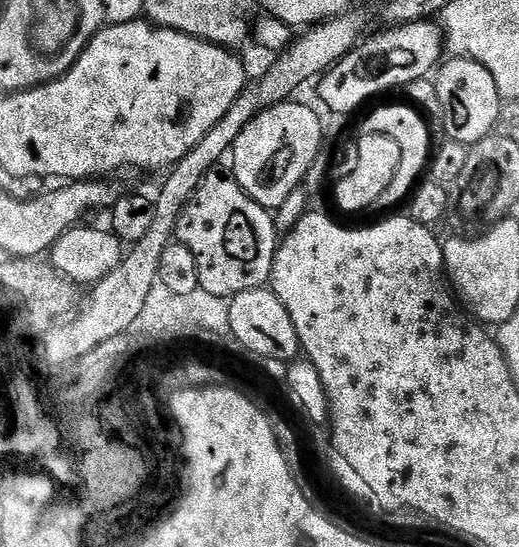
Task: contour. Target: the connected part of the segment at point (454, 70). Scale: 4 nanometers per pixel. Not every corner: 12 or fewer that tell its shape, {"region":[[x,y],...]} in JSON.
{"region":[[451,57],[433,82],[448,140],[495,131],[497,81],[476,59]]}

